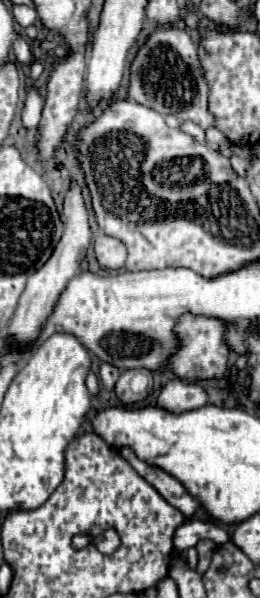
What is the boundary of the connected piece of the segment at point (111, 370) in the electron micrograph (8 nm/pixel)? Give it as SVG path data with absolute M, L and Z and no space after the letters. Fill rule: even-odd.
M102 364L102 368L100 368L100 382L104 384L106 390L112 390L114 388L118 376L120 376L120 370L116 370L116 366Z

